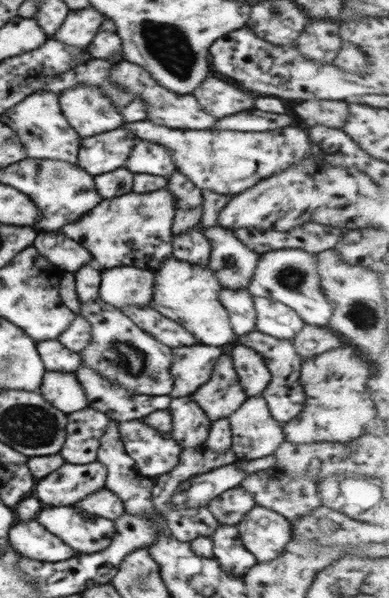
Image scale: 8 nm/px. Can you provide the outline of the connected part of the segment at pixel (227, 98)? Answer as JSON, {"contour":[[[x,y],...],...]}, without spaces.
{"contour":[[[210,76],[194,90],[194,97],[198,98],[198,103],[204,111],[212,113],[212,116],[224,118],[242,110],[250,110],[254,106],[252,94],[228,84],[226,78]]]}

